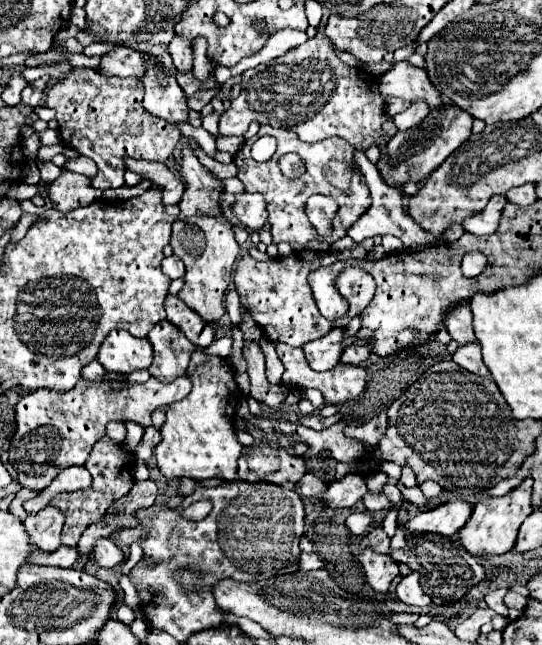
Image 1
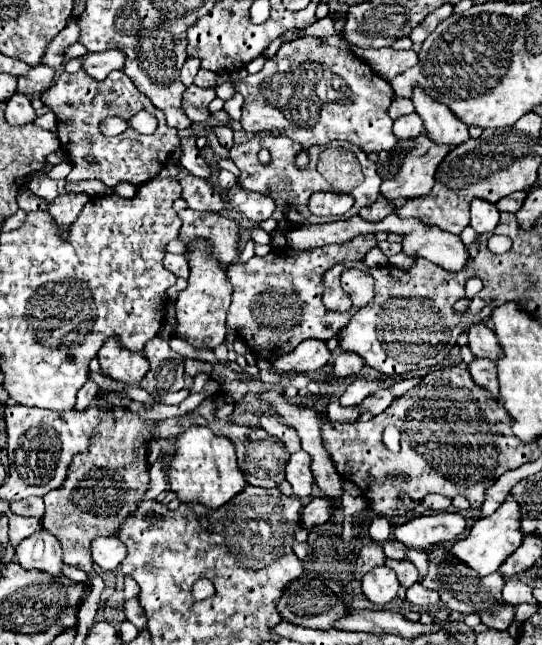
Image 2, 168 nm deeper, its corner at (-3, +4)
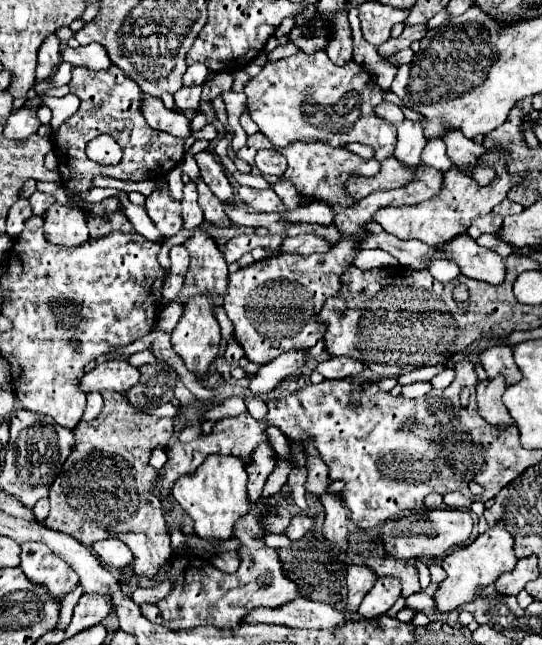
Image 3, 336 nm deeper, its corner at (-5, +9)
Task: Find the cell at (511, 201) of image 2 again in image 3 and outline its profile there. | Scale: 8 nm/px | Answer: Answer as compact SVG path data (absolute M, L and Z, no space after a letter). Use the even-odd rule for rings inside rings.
M504 199L500 205L496 205L494 213L502 215L502 217L508 217L508 215L516 215L516 213L520 213L522 209L524 209L524 207L522 207L520 203L514 203L514 201L510 201L510 199Z

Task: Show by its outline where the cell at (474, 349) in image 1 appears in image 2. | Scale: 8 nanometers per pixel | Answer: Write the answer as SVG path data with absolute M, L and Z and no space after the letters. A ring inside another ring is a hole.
M474 358L474 362L470 364L468 370L470 370L470 374L478 386L486 388L494 400L500 400L500 396L498 396L498 374L496 374L494 362Z

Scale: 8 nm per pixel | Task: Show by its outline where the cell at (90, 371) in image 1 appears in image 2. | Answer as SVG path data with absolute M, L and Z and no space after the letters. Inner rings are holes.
M88 380L84 386L82 386L82 390L78 392L78 402L76 402L76 408L82 412L82 410L86 410L90 404L92 404L92 400L98 396L98 386L92 382L92 380Z

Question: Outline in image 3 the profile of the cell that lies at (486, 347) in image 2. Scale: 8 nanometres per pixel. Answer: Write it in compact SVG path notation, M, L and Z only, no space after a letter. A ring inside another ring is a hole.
M494 345L494 347L488 347L488 349L480 351L478 357L480 357L482 367L486 369L488 377L496 377L498 373L502 373L506 377L508 385L520 381L522 375L518 371L518 365L514 363L512 347L508 347L508 345Z

